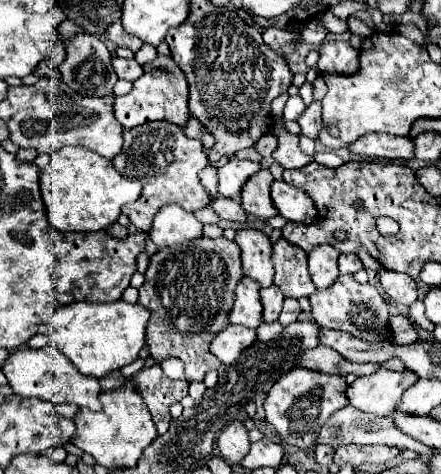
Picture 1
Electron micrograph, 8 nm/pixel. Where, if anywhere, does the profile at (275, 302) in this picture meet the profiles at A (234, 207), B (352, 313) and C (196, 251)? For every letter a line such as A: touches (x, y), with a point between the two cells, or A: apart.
A: apart
B: apart
C: apart

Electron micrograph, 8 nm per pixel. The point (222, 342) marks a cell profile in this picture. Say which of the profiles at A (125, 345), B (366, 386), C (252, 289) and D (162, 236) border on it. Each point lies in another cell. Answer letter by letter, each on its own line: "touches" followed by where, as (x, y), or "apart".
A: apart
B: apart
C: touches (242, 325)
D: apart

